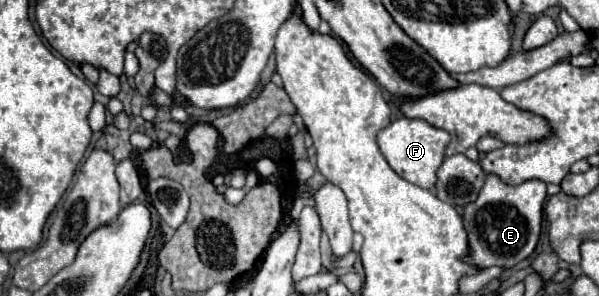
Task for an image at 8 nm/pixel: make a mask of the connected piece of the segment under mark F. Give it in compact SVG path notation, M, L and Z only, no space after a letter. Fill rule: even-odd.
M400 117L392 121L386 129L378 133L378 147L386 157L388 165L406 181L430 189L436 183L436 171L444 161L444 149L450 143L450 135L444 129L436 129L422 119L408 119Z

